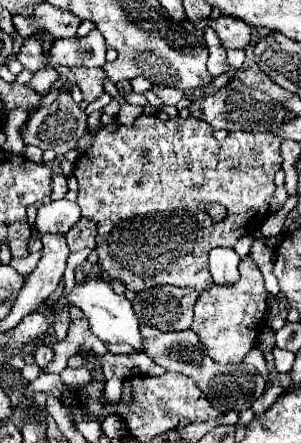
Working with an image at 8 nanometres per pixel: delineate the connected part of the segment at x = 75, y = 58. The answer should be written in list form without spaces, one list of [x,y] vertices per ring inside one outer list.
[[[99,30],[89,32],[85,38],[63,38],[55,40],[51,44],[49,56],[47,56],[47,66],[51,68],[75,68],[75,66],[85,66],[85,68],[103,68],[105,66],[105,38],[99,34]]]

